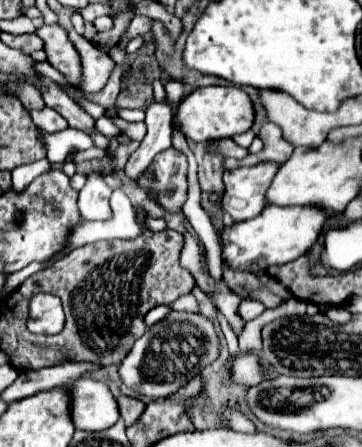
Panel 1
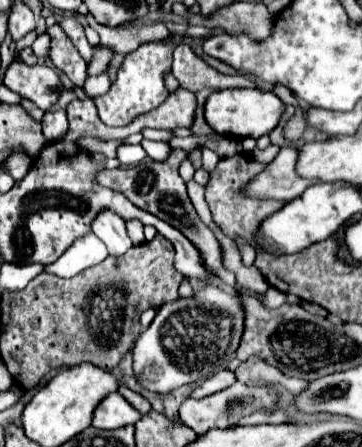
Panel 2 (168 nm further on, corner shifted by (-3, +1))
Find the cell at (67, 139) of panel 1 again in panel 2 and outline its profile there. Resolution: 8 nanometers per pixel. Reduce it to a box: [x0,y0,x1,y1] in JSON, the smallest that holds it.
[117,144,147,166]

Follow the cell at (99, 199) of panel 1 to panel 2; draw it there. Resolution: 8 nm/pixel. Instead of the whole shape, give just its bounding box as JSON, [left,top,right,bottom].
[91,210,133,256]

